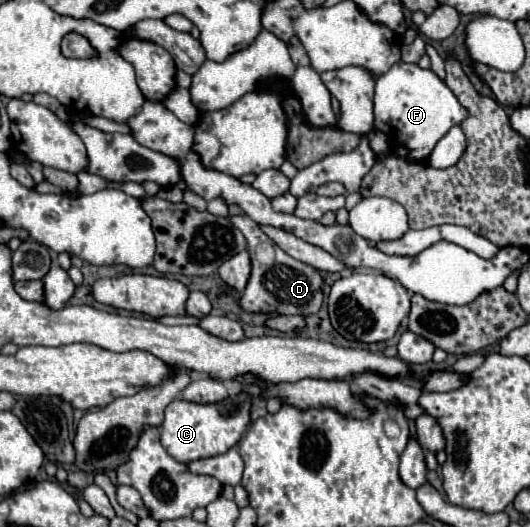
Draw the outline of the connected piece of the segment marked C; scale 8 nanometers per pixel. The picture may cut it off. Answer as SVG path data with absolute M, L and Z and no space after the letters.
M242 392L240 404L226 398L218 404L194 404L186 400L174 400L164 410L164 424L160 430L162 446L178 462L192 462L228 452L244 436L250 424L250 400L252 396Z

